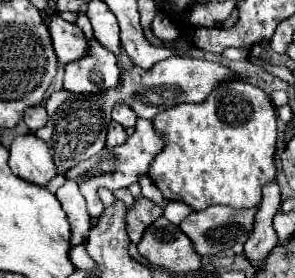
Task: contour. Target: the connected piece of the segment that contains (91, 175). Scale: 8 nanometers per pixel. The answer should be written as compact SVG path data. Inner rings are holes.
M138 118L136 132L124 144L120 144L120 146L116 146L112 150L108 150L108 148L100 150L100 154L88 158L86 162L82 162L76 168L70 168L66 172L66 176L78 182L80 192L86 198L88 214L92 218L96 218L96 216L102 214L102 208L104 208L104 204L98 198L98 188L104 186L104 188L116 190L116 188L128 188L130 184L138 182L140 176L148 174L148 168L152 164L152 158L156 158L156 154L160 154L162 148L164 148L164 136L162 134L156 134L156 130L152 126L152 120Z

